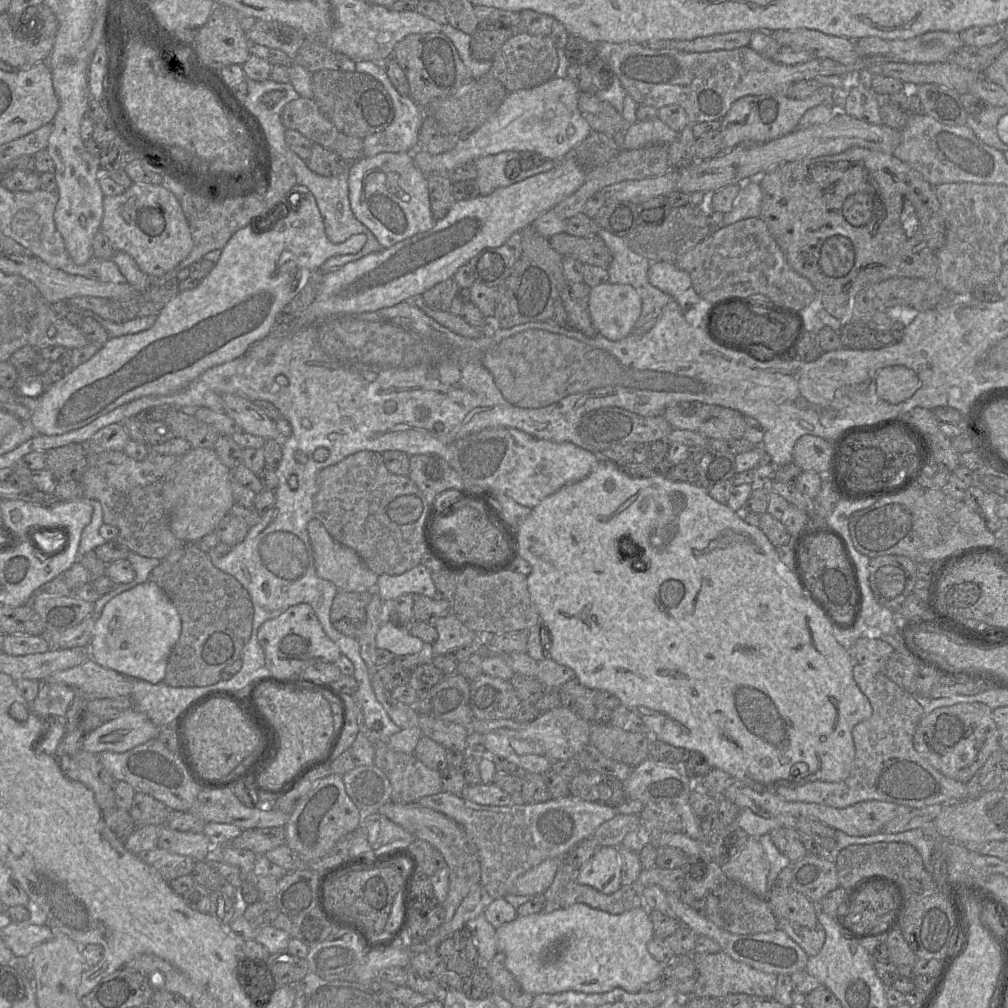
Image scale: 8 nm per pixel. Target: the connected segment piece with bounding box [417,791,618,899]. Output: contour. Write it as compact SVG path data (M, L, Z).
M449 792L422 797L417 803L423 807L441 812L456 821L476 845L481 866L480 883L493 898L510 894L515 880L526 871L546 859L562 859L579 843L593 836L596 829L618 814L617 808L596 802L585 801L570 794L561 798L551 798L536 804L514 804L506 806L481 805Z

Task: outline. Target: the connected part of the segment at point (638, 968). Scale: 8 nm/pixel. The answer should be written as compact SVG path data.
M583 903L517 916L496 929L497 950L505 956L506 969L521 988L533 996L566 991L605 993L615 988L639 992L646 983L663 977L664 965L655 960L647 949L654 936L650 911L645 906L614 915Z

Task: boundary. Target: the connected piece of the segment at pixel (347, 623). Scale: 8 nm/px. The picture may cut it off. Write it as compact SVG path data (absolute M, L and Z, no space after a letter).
M372 590L338 591L330 609L332 626L341 634L357 639L365 626L367 606L371 598Z

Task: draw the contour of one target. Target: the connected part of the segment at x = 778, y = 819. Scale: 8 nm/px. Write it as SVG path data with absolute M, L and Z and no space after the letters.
M749 808L740 809L735 823L743 829L749 837L760 837L769 834L772 830L782 827L796 829L798 817L780 814L775 817L765 818L757 815Z

